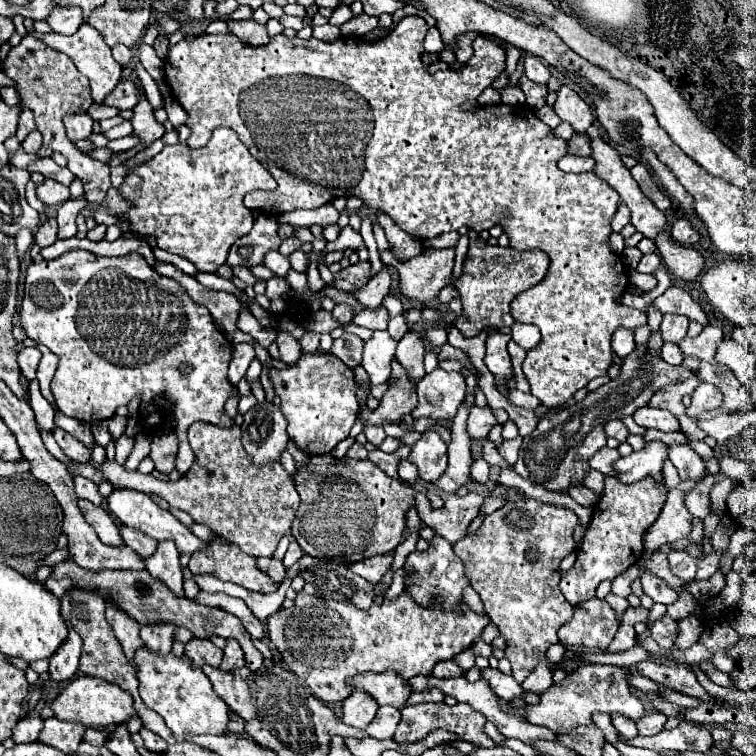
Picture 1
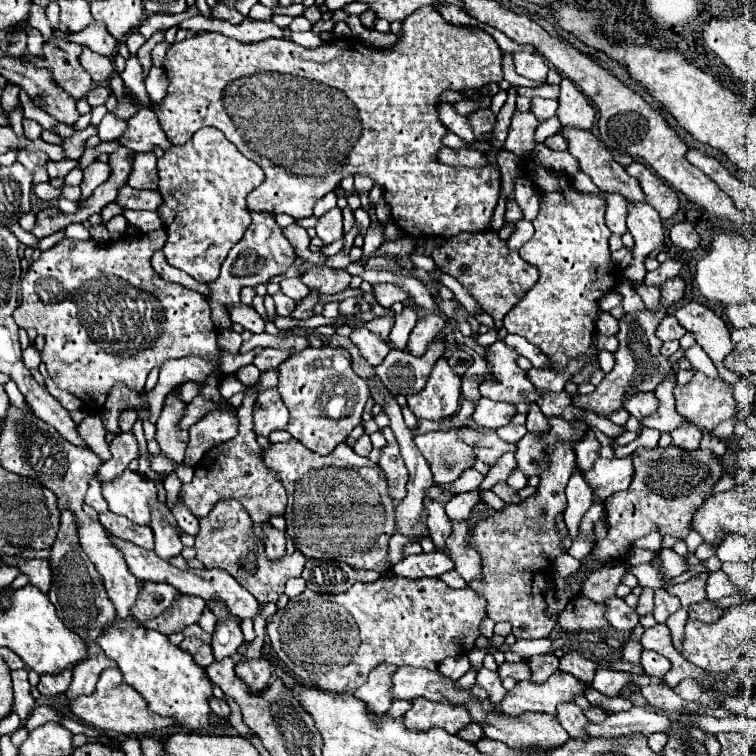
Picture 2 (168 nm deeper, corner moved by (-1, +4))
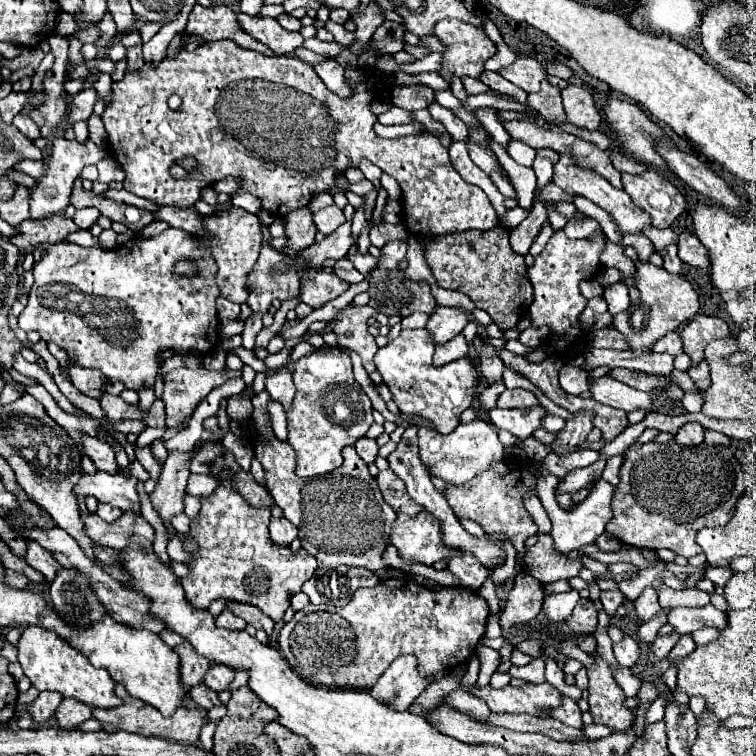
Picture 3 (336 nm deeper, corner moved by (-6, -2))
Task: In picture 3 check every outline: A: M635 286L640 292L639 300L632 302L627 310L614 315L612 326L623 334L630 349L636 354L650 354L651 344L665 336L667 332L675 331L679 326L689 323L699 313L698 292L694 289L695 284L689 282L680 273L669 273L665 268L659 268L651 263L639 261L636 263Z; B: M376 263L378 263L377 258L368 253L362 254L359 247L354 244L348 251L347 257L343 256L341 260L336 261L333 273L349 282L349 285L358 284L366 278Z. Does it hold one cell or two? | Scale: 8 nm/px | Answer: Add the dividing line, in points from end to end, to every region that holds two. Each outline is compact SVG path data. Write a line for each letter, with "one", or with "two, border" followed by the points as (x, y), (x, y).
A: one
B: two, border (346, 259), (355, 268), (365, 277)

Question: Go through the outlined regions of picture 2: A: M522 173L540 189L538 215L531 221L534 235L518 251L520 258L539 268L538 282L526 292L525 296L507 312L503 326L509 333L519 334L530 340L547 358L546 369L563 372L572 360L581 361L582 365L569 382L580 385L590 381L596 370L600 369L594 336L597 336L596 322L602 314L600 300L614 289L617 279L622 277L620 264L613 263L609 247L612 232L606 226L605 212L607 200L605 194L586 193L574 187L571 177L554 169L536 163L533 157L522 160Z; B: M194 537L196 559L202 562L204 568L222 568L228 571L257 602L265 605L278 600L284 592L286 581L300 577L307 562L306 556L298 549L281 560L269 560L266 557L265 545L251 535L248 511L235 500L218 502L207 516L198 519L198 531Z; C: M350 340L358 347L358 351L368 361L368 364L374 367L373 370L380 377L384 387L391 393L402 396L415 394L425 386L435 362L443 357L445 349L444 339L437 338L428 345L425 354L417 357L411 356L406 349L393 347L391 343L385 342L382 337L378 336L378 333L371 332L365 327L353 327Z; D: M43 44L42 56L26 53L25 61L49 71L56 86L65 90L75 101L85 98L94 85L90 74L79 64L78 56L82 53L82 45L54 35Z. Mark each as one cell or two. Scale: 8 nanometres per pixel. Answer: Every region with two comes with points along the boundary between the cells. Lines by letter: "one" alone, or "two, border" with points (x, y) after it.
A: one
B: one
C: two, border (392, 346), (385, 358), (374, 367)
D: one

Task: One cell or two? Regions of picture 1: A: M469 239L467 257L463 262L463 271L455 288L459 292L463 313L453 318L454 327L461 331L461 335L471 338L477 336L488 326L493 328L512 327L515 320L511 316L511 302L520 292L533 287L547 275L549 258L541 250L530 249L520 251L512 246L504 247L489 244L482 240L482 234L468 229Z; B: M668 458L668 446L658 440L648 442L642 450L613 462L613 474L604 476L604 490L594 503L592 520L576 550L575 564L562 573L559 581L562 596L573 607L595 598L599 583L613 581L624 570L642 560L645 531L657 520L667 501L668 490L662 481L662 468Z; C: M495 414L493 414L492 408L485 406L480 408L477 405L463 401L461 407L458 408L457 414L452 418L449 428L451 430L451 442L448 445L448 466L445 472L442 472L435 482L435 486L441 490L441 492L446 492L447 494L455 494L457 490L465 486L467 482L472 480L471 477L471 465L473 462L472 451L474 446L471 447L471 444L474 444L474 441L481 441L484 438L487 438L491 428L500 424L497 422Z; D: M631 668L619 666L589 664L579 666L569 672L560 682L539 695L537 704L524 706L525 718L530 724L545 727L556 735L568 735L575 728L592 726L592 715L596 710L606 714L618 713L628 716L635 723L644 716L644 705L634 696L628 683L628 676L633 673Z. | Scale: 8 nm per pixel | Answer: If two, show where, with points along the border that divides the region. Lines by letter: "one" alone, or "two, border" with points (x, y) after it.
A: one
B: two, border (613, 474), (624, 484), (637, 481), (647, 474), (651, 475), (658, 482), (661, 481)
C: two, border (473, 405), (469, 409), (466, 419), (466, 431), (473, 441)
D: one

